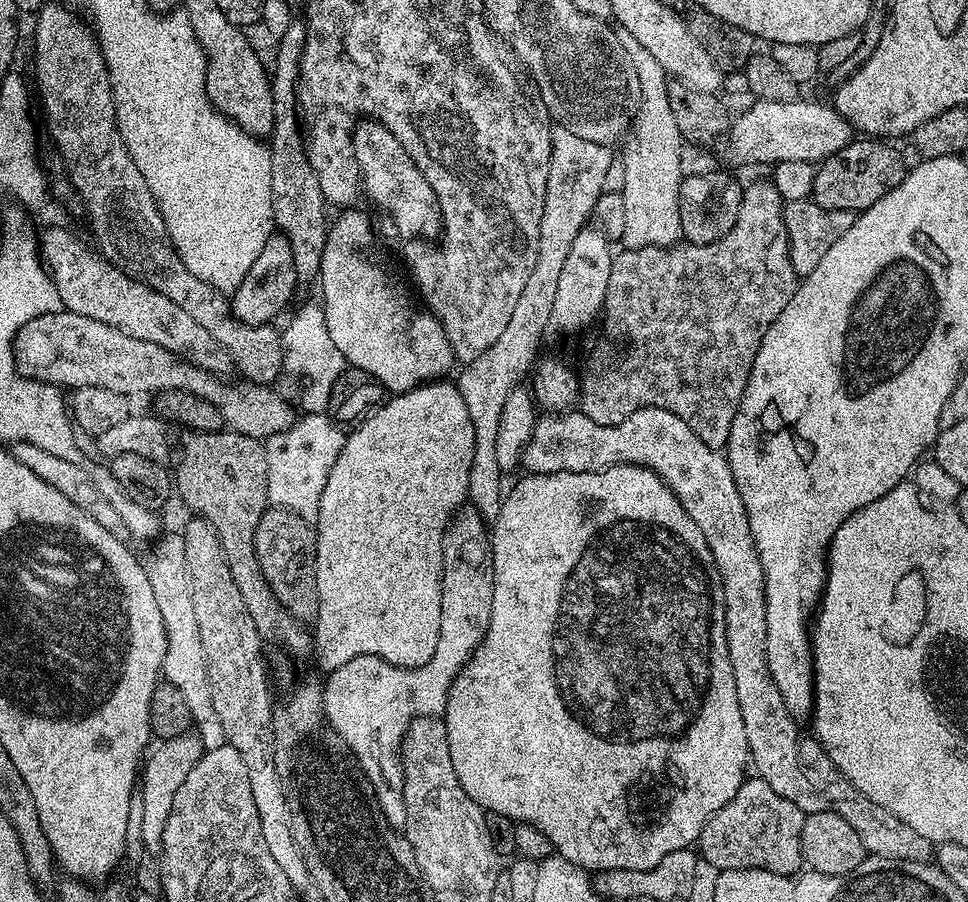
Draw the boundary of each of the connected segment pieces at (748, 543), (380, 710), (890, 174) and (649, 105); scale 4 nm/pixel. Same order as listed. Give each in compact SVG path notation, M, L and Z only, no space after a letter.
M643 408L634 410L634 414L615 422L597 422L586 418L579 410L564 410L559 414L544 414L537 419L530 442L524 451L522 468L528 474L554 474L601 472L604 468L613 468L619 464L642 466L662 477L666 486L670 486L670 490L678 498L678 502L682 502L682 510L686 510L686 514L694 518L698 530L702 530L702 538L706 538L706 546L710 546L710 554L714 554L714 566L718 566L718 574L722 578L722 594L726 606L726 646L730 650L730 666L734 666L734 690L738 690L738 706L742 710L742 726L746 726L748 755L754 772L756 768L755 775L765 780L770 790L774 790L774 794L782 794L782 798L794 802L794 806L798 806L805 814L842 814L842 818L846 818L846 822L850 822L850 826L858 830L858 838L862 838L865 853L895 860L929 863L934 856L933 841L922 838L918 830L910 830L906 822L894 818L894 814L878 806L878 802L870 802L870 798L866 798L866 794L855 788L838 770L838 766L834 766L815 735L807 731L804 733L800 729L801 721L790 714L768 669L764 571L752 541L744 503L738 494L728 457L723 451L706 446L706 442L702 442L702 438L698 438L698 434L690 430L688 423L670 410Z
M461 507L446 529L442 626L434 658L426 666L399 668L377 656L359 656L327 673L328 681L323 681L324 719L356 755L360 768L374 786L386 822L394 829L403 829L406 822L400 744L412 720L443 713L454 678L484 641L490 626L493 587L494 548L486 521L475 508Z
M854 138L841 152L830 154L825 160L819 161L810 199L826 210L848 210L855 214L874 206L878 198L890 194L894 186L902 183L906 175L906 167L904 168L904 160L900 157L899 150L888 144L891 143L880 138Z
M617 27L616 36L624 44L626 54L638 73L640 106L632 121L630 135L624 148L624 185L622 202L626 202L626 230L622 237L624 248L670 248L682 240L680 217L680 151L686 141L674 122L668 97L668 73L658 66L658 61L649 54L625 28Z

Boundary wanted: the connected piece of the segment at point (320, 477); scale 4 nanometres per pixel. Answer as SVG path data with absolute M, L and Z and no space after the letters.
M328 414L301 415L291 427L267 437L263 446L268 467L269 505L290 510L306 521L316 521L326 478L330 478L330 470L338 462L345 439L345 429Z

